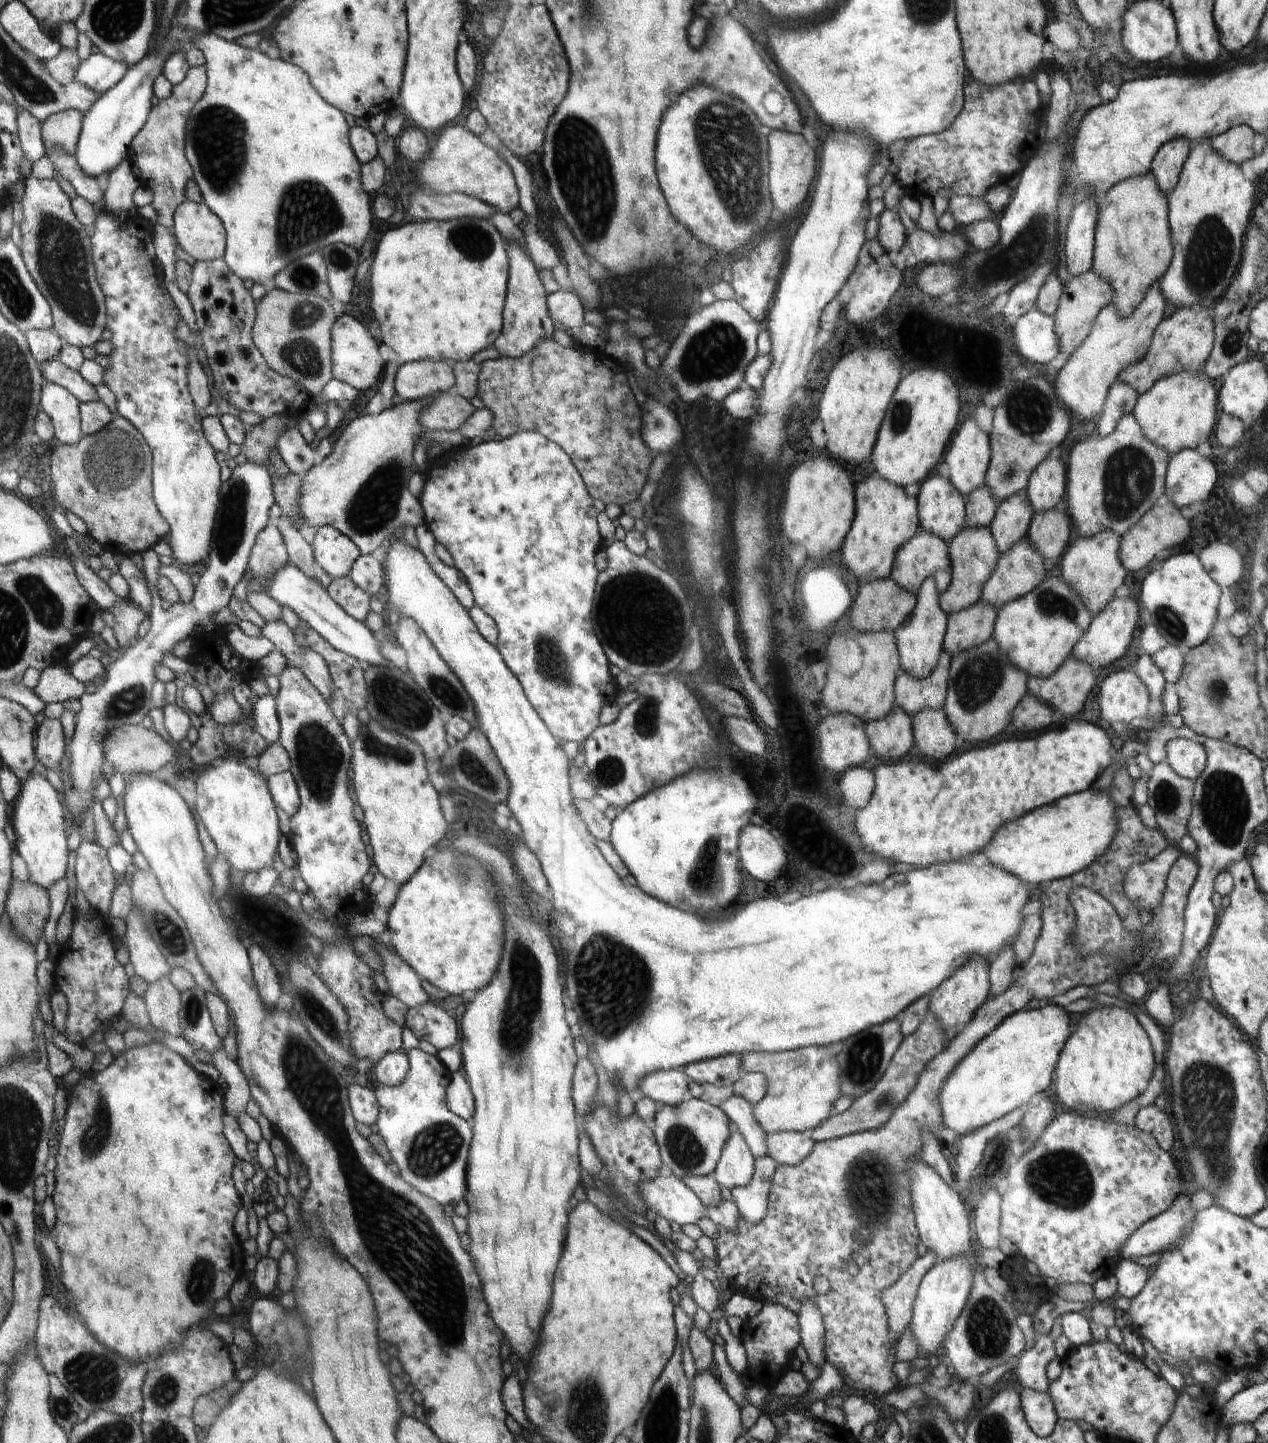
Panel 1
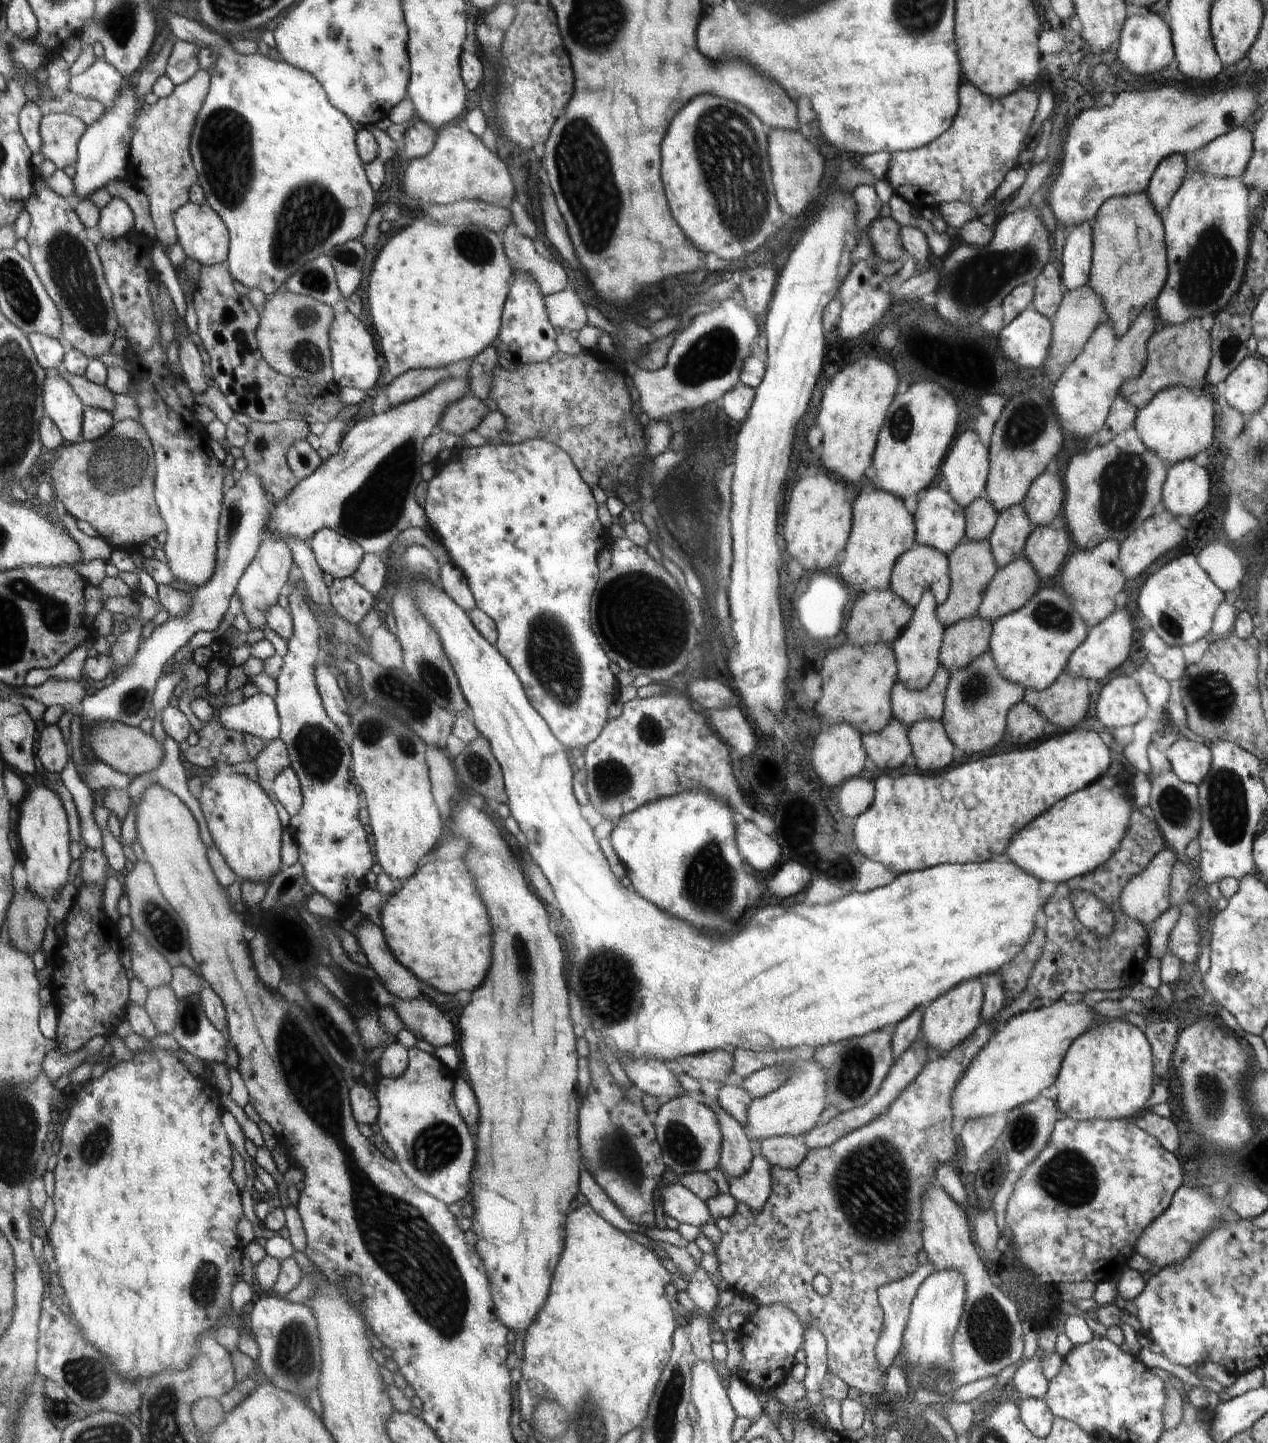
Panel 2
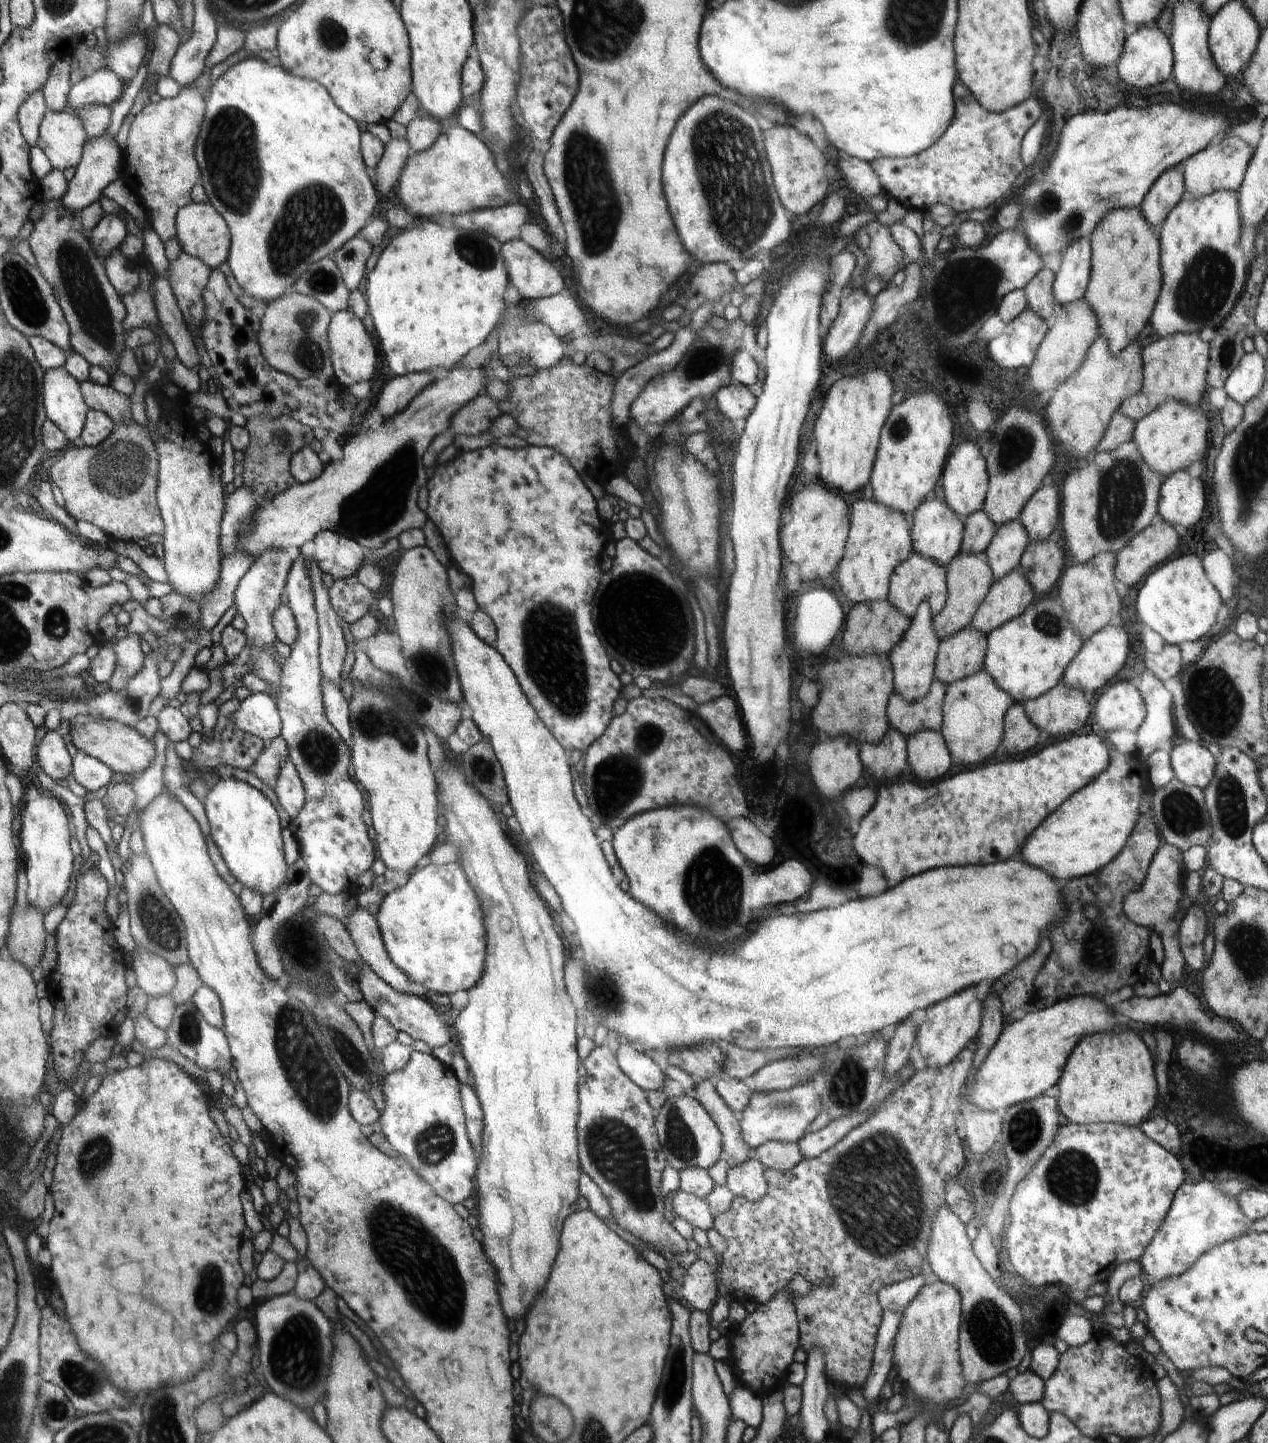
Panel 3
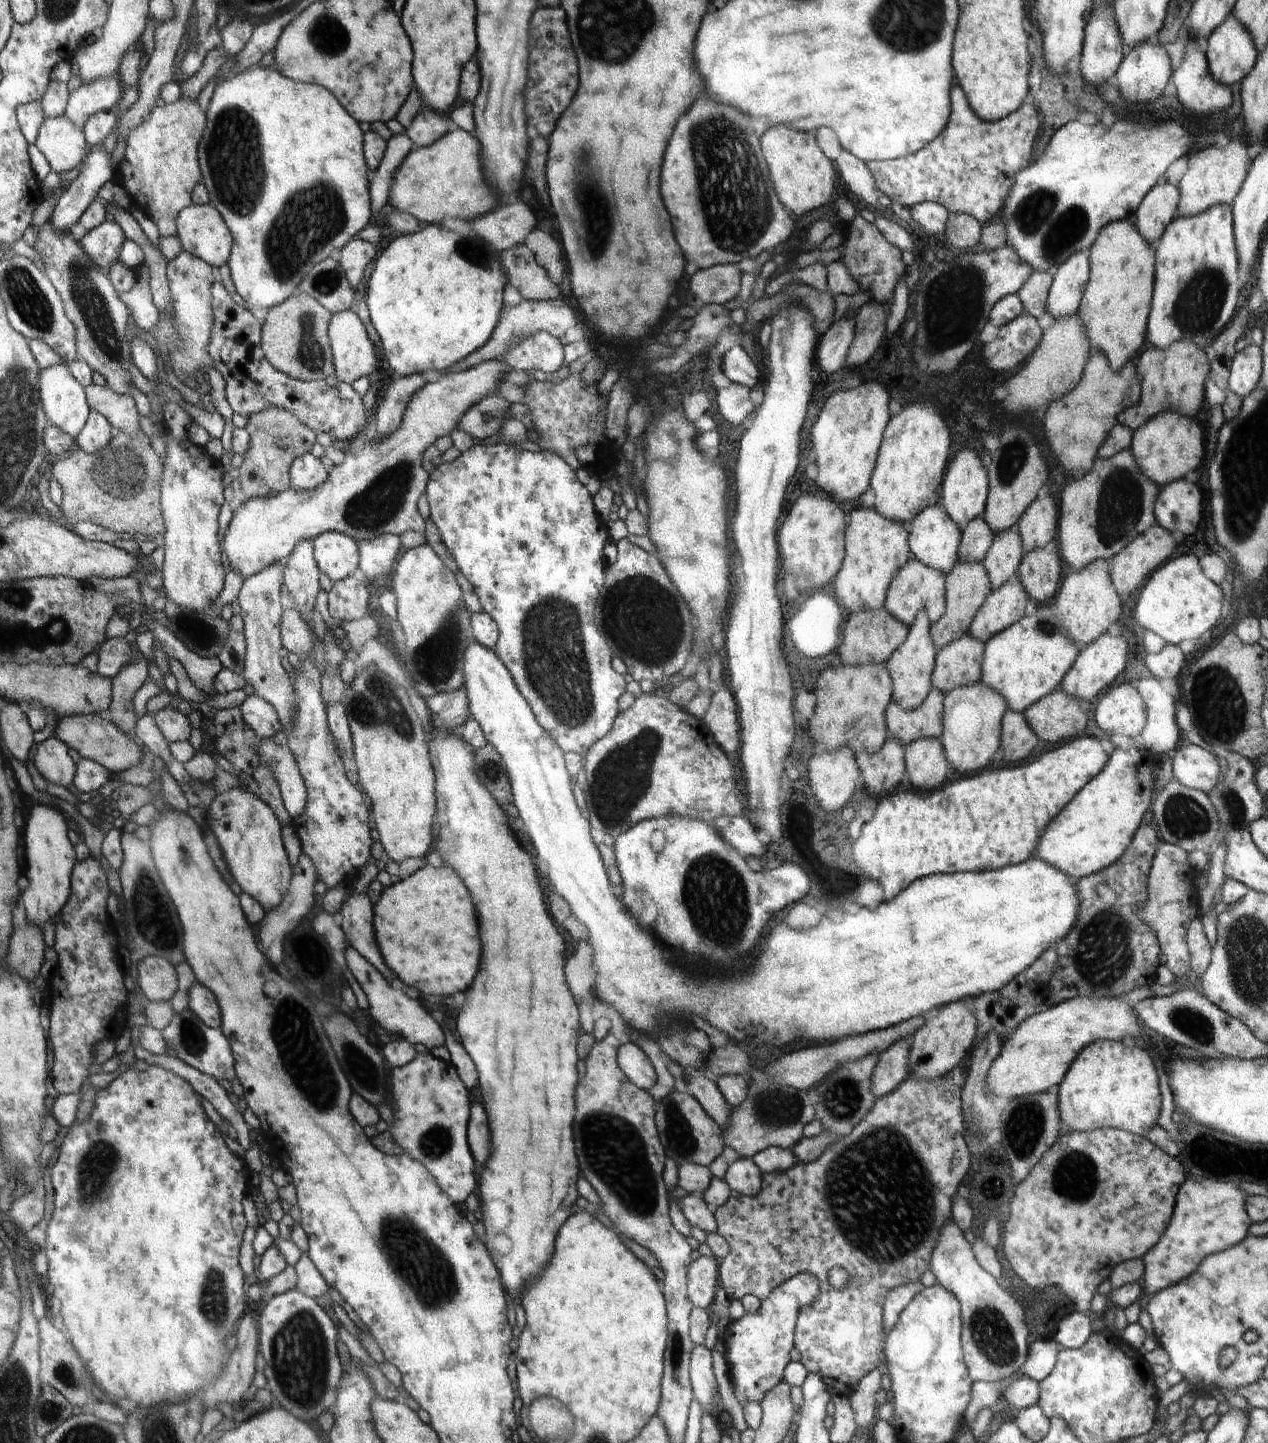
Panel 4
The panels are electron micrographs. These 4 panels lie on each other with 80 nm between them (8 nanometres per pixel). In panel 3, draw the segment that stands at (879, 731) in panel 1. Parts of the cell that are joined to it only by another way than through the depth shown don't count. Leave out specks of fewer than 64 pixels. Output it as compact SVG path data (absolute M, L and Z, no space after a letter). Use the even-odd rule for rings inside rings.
M896 729L889 732L880 743L860 744L862 764L866 765L867 773L878 780L888 780L892 776L904 774L904 766L908 764L909 752L906 752L906 740Z

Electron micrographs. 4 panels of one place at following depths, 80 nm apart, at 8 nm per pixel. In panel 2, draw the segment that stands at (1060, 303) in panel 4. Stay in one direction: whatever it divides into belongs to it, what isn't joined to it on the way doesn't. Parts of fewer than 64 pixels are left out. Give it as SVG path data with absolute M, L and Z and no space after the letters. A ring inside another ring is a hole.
M1084 222L1070 228L1062 254L1061 285L1064 291L1078 290L1088 284L1093 256L1092 224Z

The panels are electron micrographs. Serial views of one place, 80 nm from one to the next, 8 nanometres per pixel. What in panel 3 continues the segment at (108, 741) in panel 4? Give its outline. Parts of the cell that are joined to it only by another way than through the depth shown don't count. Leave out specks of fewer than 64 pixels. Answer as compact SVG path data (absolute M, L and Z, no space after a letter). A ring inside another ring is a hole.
M78 714L69 723L73 744L77 750L104 763L113 773L133 775L142 773L153 762L155 746L140 736L132 726L112 719L93 717L92 714Z

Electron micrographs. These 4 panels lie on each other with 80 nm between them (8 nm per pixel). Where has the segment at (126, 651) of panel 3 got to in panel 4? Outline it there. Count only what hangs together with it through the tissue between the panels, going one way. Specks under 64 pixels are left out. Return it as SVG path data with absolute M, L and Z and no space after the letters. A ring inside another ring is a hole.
M133 647L131 660L111 681L112 700L105 716L118 724L126 734L134 738L134 729L138 720L133 709L132 699L137 690L152 676L153 669L137 647Z

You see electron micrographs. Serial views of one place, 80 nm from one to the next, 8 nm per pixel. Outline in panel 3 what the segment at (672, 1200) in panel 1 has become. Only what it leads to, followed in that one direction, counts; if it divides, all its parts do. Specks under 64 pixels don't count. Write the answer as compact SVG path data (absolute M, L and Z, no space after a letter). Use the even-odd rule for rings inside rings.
M678 1190L671 1201L674 1216L683 1218L695 1229L712 1230L716 1223L715 1214L709 1208L709 1203L699 1196Z

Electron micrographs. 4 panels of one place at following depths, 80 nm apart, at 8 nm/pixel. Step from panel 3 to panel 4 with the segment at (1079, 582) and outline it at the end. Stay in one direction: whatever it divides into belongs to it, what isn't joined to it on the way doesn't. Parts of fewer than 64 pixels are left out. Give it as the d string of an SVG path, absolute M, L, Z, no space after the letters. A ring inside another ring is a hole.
M1109 560L1091 562L1077 573L1070 571L1064 582L1060 583L1053 600L1063 633L1077 646L1079 652L1107 633L1108 628L1120 618L1121 600L1110 578Z

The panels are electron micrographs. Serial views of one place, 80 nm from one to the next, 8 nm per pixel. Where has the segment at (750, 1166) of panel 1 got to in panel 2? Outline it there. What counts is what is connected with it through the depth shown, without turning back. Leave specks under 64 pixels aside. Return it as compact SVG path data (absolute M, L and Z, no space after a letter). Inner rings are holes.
M717 1102L710 1105L720 1122L720 1130L724 1136L724 1144L721 1147L720 1164L726 1174L737 1177L750 1166L754 1153L750 1146L750 1140L745 1133L745 1128L731 1114L728 1114Z

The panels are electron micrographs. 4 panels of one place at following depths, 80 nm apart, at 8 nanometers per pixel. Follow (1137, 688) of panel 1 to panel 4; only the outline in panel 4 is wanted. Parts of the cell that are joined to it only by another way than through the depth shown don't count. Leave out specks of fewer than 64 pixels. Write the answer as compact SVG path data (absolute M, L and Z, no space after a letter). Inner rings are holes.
M1123 683L1112 688L1105 697L1100 698L1094 718L1100 730L1110 736L1123 734L1138 739L1144 730L1147 714L1135 684Z

